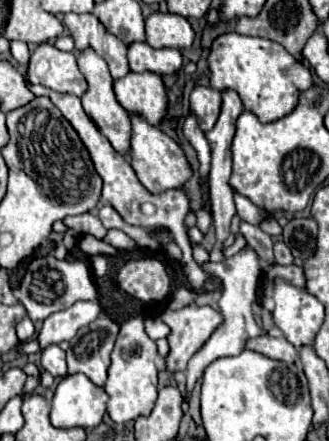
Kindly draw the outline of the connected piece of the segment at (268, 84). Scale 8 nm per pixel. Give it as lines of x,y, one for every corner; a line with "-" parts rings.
235,31
223,33
213,41
207,65
211,71
211,87
217,91
233,89
241,97
243,109
257,115
261,123
271,123
289,115
295,109
299,95
313,87
311,69
303,61
297,65
297,57
281,49
281,45
263,37
245,37

